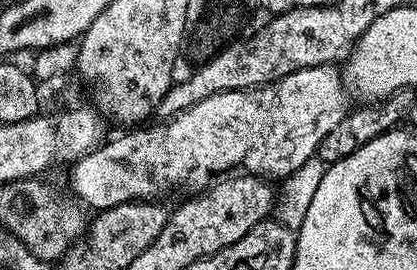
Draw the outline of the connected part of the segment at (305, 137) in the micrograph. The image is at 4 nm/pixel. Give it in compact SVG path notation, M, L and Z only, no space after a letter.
M317 65L292 71L292 75L284 75L279 81L255 89L213 93L208 95L208 99L200 99L200 103L181 109L176 116L158 123L162 125L150 123L145 127L131 128L123 132L126 133L123 137L111 136L97 149L77 158L73 162L74 170L70 173L70 185L75 193L73 196L83 206L91 205L94 211L129 201L162 199L165 193L173 189L201 191L207 188L211 179L237 170L234 168L245 161L247 174L263 179L286 178L317 154L320 139L324 139L324 135L328 135L328 131L332 131L332 127L336 127L336 123L346 117L346 101L346 86L342 83L341 72L334 65Z

